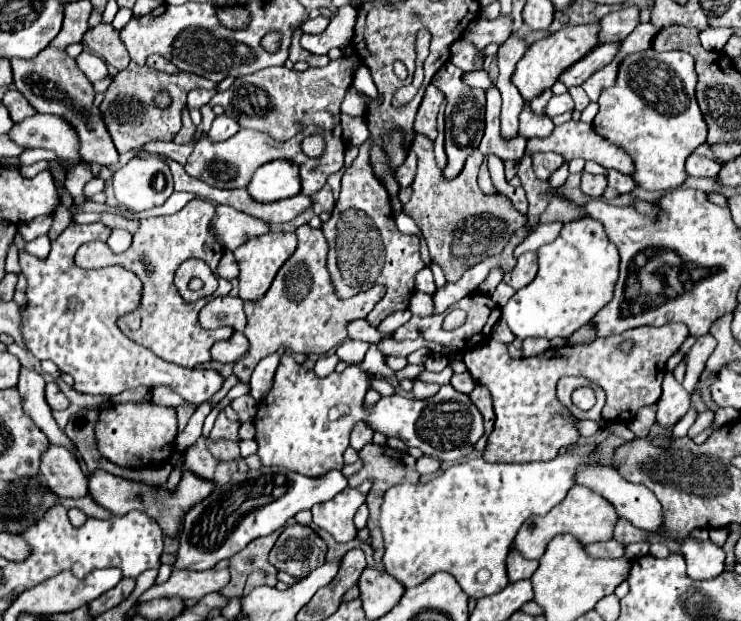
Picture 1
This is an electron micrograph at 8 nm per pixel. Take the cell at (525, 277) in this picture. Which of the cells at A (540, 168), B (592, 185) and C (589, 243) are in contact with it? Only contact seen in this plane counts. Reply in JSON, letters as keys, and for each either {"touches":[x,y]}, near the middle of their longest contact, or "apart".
{"A":"apart","B":"apart","C":{"touches":[535,275]}}

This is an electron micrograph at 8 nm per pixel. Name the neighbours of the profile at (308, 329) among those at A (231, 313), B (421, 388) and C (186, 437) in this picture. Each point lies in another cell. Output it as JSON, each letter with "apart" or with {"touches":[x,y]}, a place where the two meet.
{"A":{"touches":[245,315]},"B":"apart","C":{"touches":[237,377]}}

